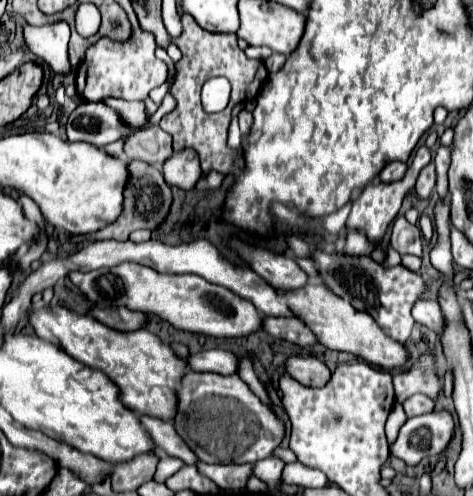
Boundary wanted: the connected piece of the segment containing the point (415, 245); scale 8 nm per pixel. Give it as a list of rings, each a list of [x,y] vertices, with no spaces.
[[[398,216],[392,226],[390,246],[400,254],[422,256],[422,234],[416,224],[410,224],[404,216]]]

